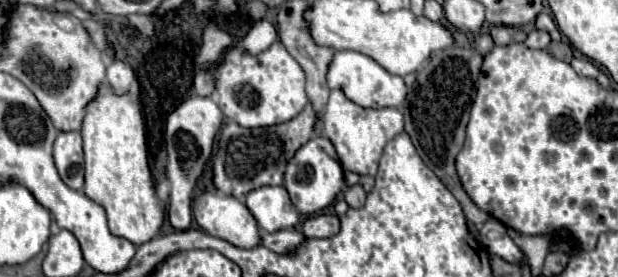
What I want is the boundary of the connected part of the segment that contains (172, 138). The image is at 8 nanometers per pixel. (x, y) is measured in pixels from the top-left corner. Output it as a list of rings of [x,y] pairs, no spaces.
[[[191,96],[183,100],[167,118],[165,118],[165,148],[167,148],[167,176],[171,182],[169,194],[169,222],[175,230],[187,230],[191,226],[191,202],[197,180],[201,178],[211,152],[215,136],[221,128],[223,114],[213,98]]]

